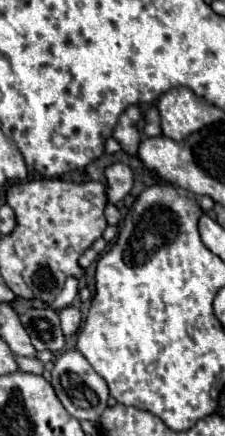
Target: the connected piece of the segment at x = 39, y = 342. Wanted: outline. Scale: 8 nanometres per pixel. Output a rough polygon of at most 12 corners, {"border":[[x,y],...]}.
{"border":[[28,309],[20,321],[36,351],[58,355],[64,335],[54,309]]}

